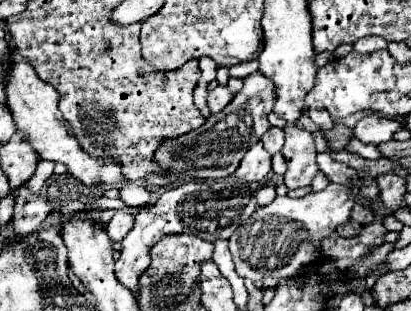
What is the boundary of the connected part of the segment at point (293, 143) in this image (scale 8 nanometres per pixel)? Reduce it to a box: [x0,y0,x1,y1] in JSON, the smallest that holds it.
[283,126,319,188]

